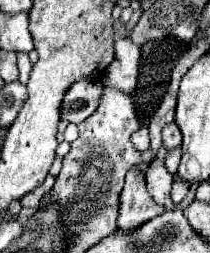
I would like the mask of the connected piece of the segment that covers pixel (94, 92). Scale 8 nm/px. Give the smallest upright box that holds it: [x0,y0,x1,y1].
[59,78,103,124]

